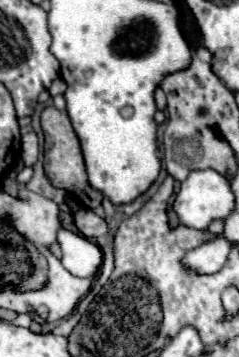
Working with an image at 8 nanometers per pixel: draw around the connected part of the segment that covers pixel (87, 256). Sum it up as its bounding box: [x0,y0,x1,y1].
[58,229,102,277]

